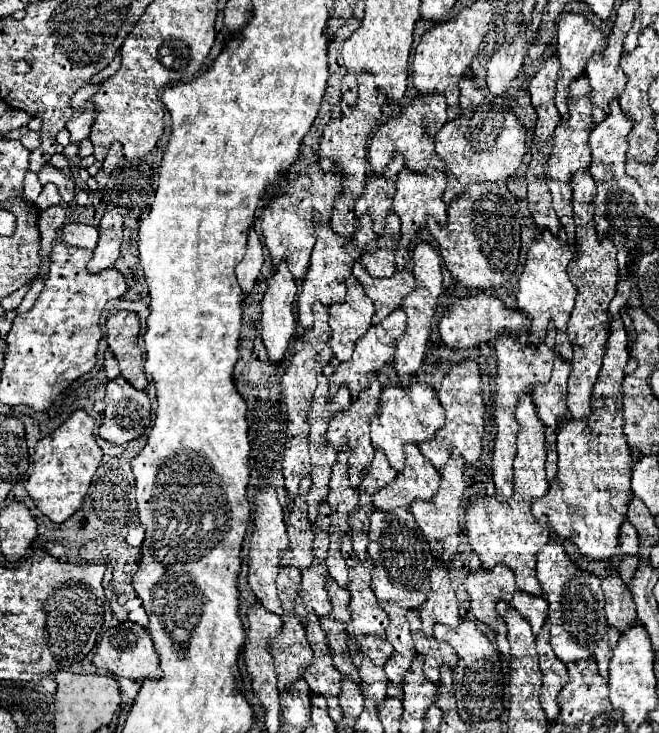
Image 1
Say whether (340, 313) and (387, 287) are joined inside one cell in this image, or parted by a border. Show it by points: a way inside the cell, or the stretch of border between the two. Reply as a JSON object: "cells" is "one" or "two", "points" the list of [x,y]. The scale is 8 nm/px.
{"cells":"two","points":[[353,275],[361,283],[361,286],[365,289],[365,294],[371,298],[375,305],[372,325]]}

